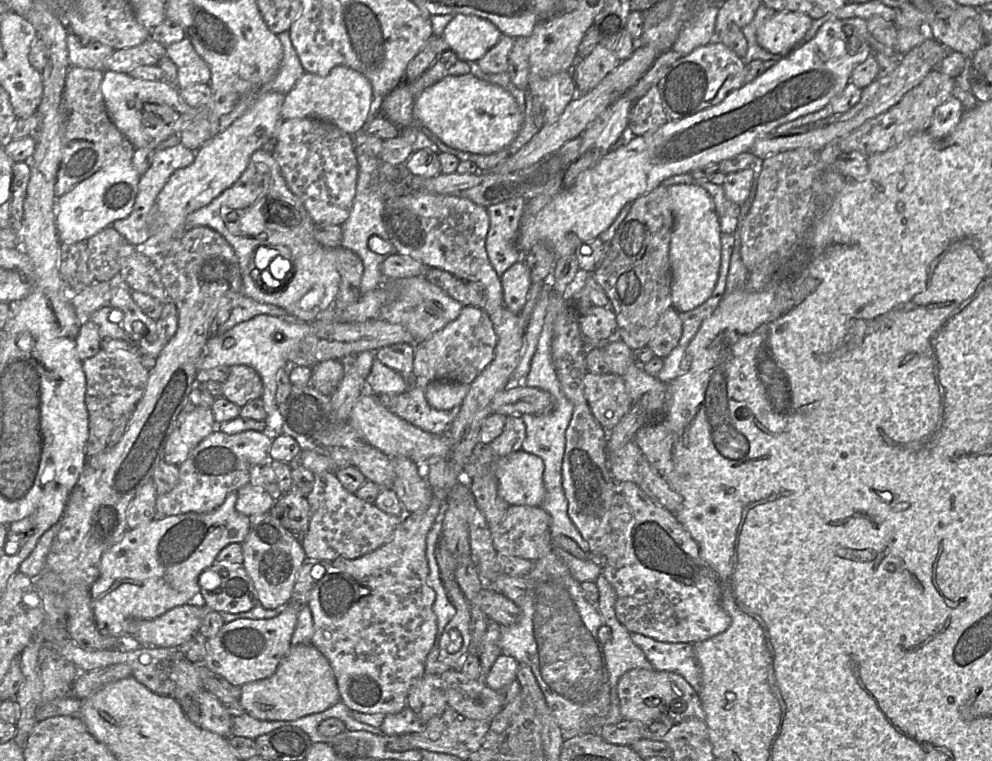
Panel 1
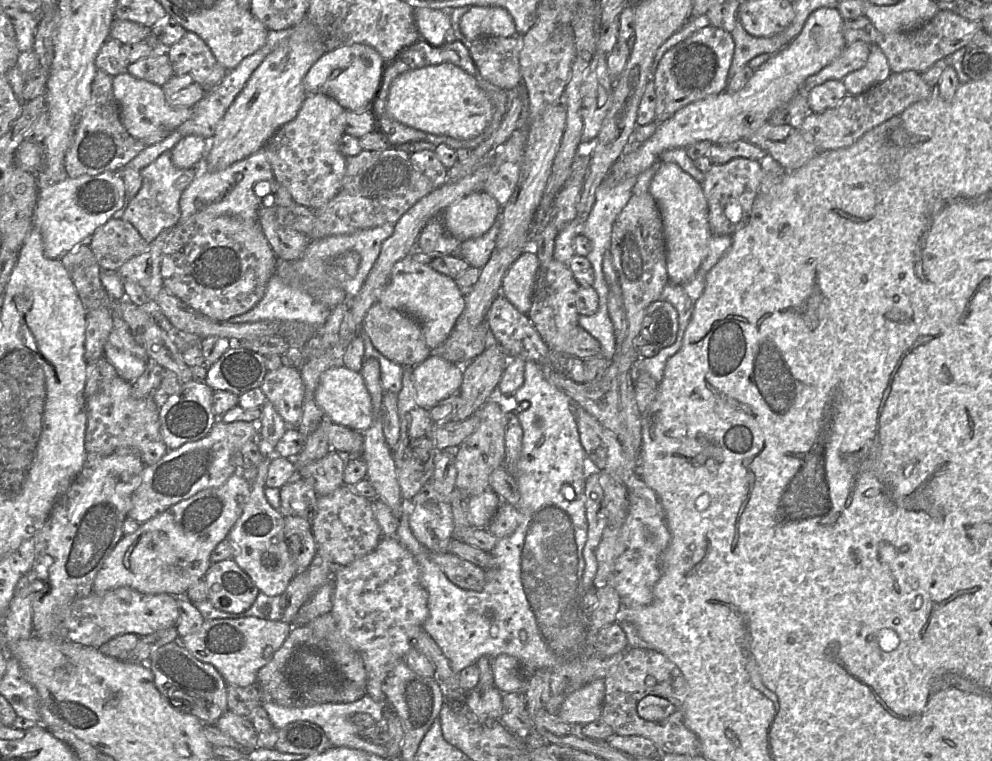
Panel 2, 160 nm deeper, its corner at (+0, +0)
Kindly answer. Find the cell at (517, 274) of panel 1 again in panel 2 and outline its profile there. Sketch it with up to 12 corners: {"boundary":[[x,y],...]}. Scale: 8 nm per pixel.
{"boundary":[[527,248],[503,276],[501,293],[530,310],[539,260]]}

